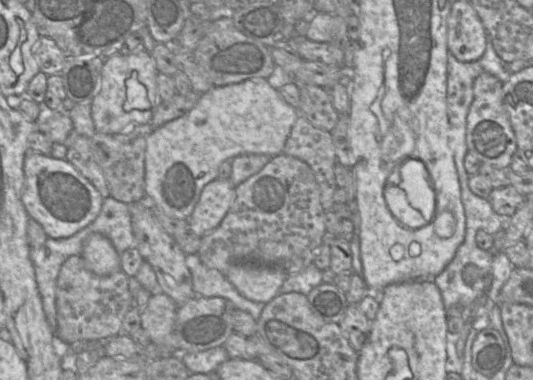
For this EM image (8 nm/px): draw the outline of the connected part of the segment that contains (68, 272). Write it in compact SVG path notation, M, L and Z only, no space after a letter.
M81 255L70 256L61 266L56 284L56 335L68 345L82 340L108 339L119 334L123 319L131 308L129 277L119 270L100 276L85 266Z

